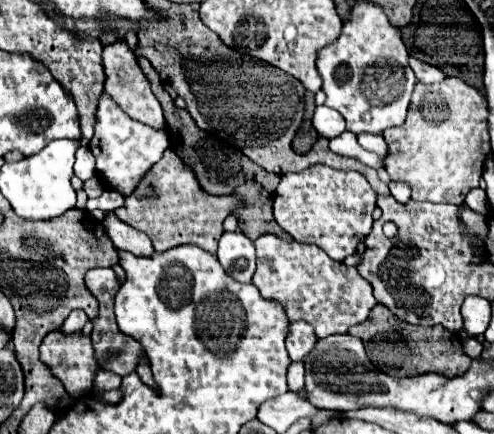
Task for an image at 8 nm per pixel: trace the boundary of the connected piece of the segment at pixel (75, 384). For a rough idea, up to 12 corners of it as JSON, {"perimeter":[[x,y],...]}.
{"perimeter":[[53,330],[41,360],[73,398],[93,388],[99,366],[89,336]]}

